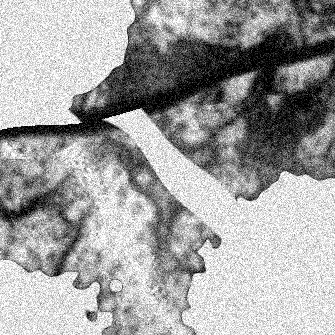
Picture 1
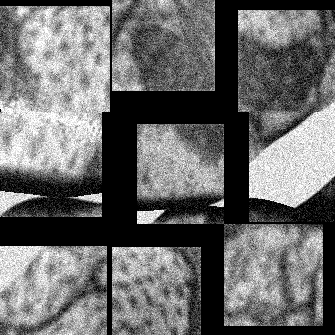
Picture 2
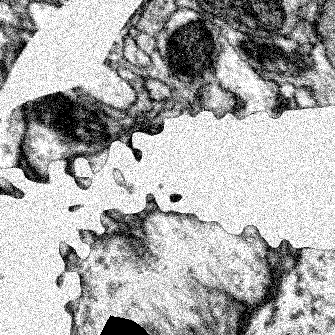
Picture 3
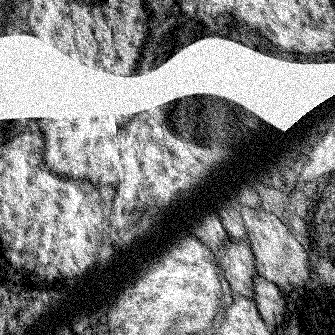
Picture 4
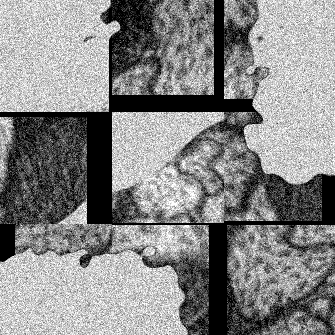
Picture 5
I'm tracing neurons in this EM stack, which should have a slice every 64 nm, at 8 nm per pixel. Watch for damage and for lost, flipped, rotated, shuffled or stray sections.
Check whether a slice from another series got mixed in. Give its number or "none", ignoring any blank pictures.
3

